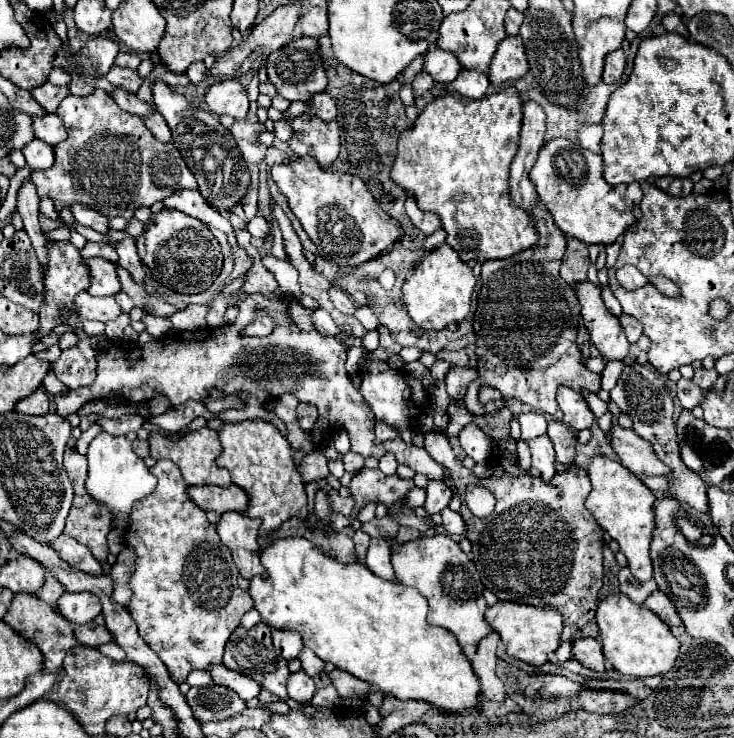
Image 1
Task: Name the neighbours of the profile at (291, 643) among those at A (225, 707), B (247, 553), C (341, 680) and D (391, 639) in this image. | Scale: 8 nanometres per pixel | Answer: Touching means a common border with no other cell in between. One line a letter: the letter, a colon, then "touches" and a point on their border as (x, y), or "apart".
A: apart
B: apart
C: apart
D: touches (292, 630)

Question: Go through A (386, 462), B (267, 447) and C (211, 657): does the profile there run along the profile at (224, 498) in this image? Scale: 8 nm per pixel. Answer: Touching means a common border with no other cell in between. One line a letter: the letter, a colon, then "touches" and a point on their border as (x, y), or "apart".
A: apart
B: touches (244, 492)
C: touches (193, 500)

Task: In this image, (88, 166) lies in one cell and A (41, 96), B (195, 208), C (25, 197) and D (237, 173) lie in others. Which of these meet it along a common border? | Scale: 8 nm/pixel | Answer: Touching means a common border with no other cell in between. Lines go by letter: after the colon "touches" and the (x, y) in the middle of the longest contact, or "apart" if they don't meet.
A: touches (61, 101)
B: touches (177, 191)
C: touches (35, 188)
D: touches (185, 163)

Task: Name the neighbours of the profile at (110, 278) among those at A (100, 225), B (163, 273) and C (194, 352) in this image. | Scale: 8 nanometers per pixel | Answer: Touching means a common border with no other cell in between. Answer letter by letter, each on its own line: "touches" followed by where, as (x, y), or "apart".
A: apart
B: apart
C: apart

